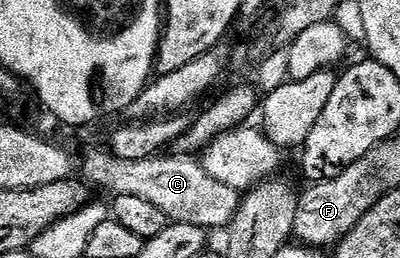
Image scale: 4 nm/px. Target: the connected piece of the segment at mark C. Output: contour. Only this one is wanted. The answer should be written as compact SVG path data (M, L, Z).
M90 147L85 151L81 163L79 160L78 173L85 184L106 189L113 196L135 195L153 203L175 224L202 226L209 231L214 231L216 227L227 228L242 200L239 190L219 183L197 160L168 156L126 160L112 156L105 148Z

